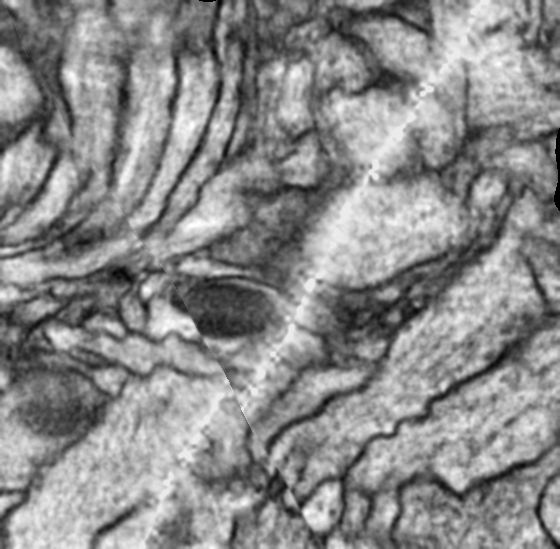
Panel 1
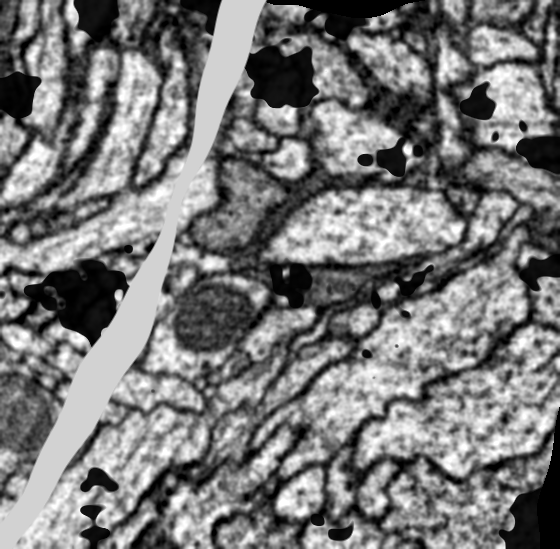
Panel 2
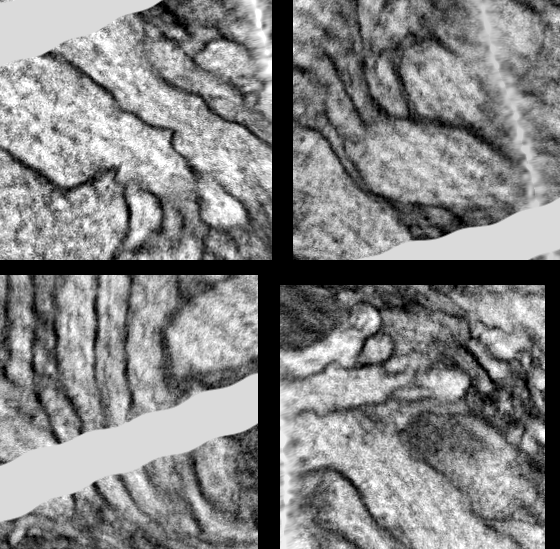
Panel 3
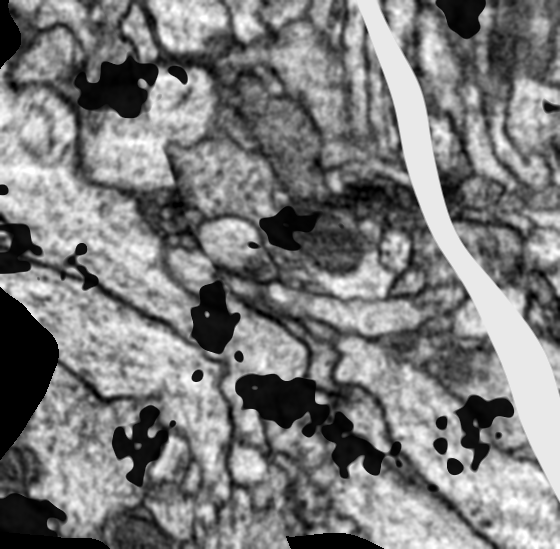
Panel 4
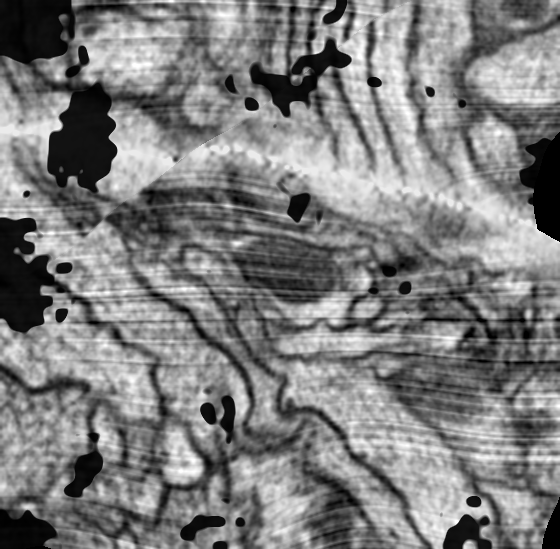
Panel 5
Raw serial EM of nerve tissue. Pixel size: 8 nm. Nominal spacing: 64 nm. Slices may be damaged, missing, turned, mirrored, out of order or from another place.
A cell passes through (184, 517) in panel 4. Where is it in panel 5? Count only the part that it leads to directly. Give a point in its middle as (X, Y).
(97, 490)

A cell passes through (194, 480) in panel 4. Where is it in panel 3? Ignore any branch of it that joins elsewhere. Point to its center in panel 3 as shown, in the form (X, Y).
(174, 219)

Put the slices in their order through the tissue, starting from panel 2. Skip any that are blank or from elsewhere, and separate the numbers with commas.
2, 1, 5, 3, 4

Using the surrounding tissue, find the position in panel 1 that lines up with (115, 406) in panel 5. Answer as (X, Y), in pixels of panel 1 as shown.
(383, 488)

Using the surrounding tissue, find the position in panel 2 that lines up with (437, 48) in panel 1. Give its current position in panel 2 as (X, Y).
(442, 78)

